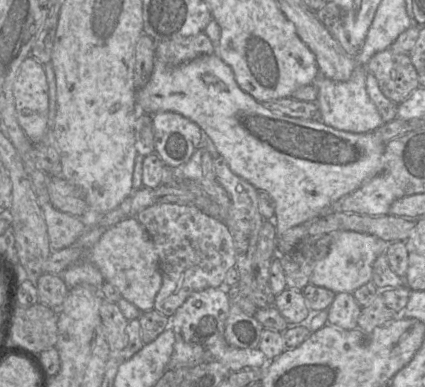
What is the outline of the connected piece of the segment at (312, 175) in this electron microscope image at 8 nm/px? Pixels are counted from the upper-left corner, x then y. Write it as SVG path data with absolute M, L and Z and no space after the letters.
M215 53L200 56L178 66L155 58L149 81L137 91L136 104L140 112L154 115L171 111L197 124L211 138L218 154L233 173L272 197L275 202L273 222L277 238L295 226L309 224L320 217L382 169L386 143L373 132L341 131L324 124L320 119L296 118L272 111L238 86L231 67Z

